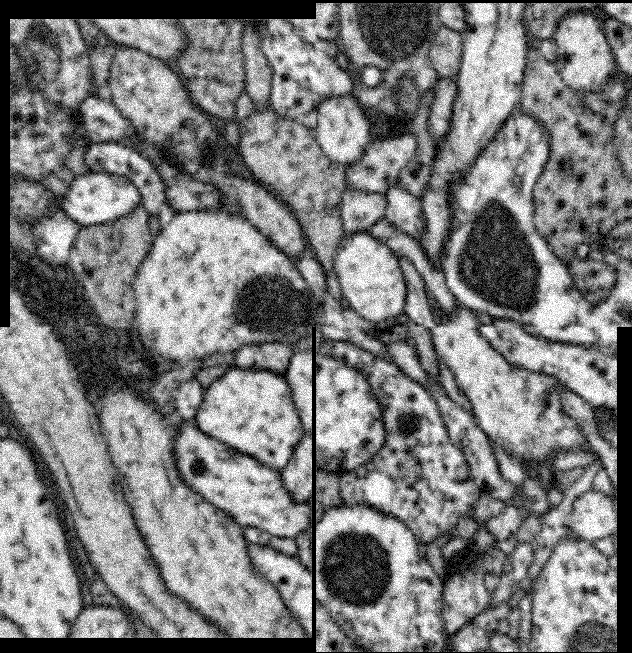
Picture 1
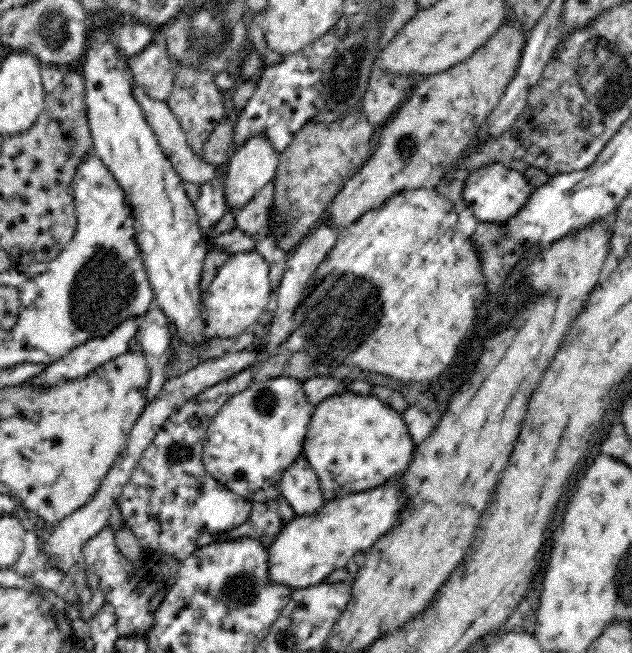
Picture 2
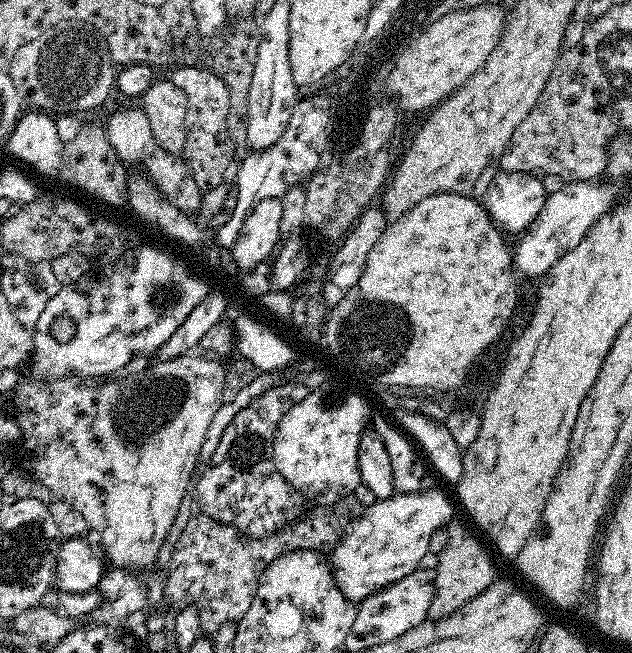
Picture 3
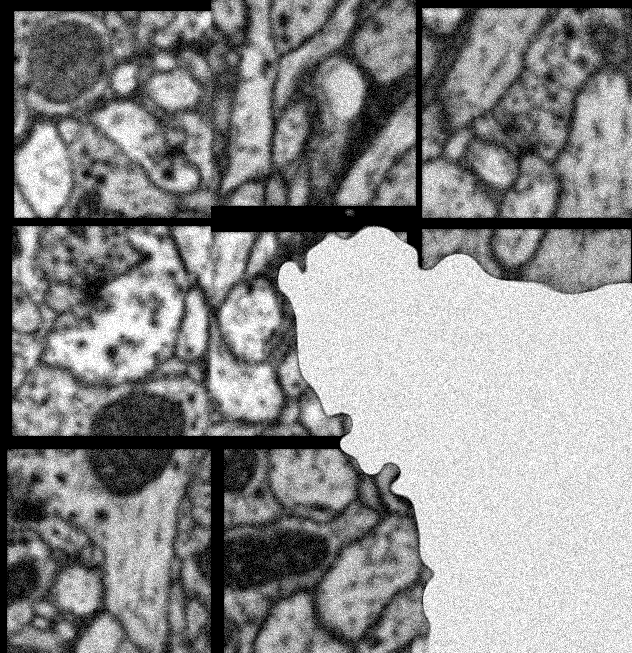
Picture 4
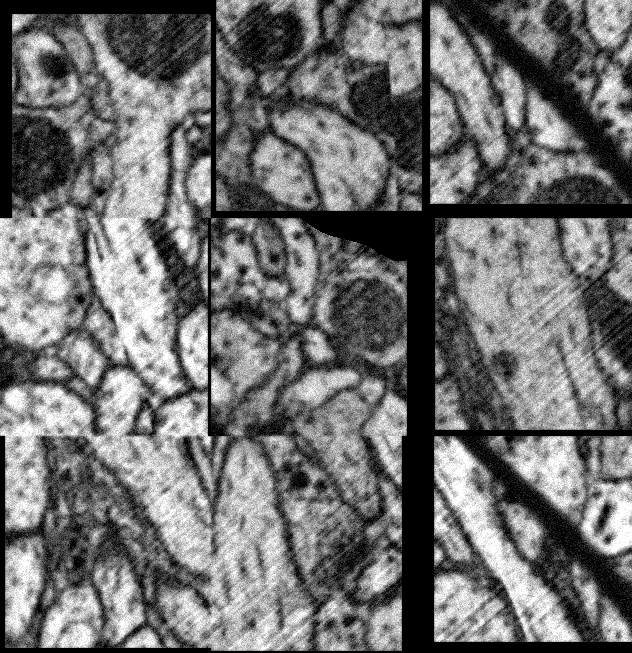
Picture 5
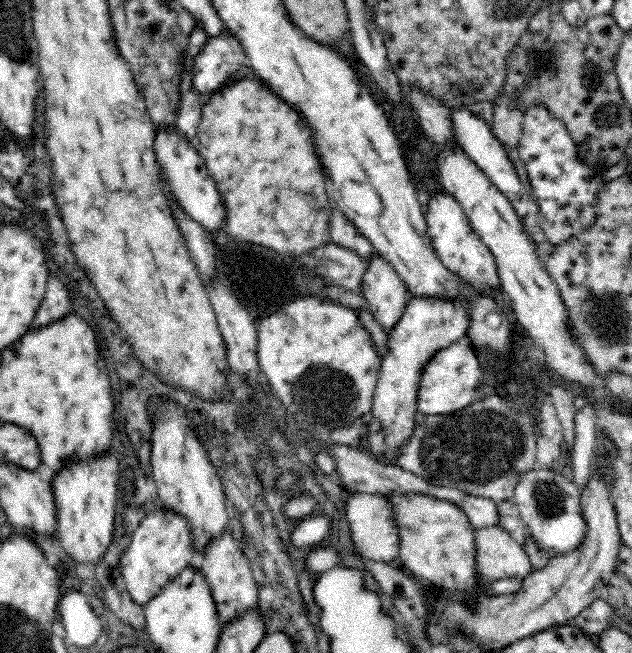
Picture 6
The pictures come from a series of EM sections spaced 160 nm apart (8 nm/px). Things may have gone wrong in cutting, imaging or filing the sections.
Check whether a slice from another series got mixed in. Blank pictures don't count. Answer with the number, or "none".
none

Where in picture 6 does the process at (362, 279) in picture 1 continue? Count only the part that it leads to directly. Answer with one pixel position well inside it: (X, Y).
(461, 252)

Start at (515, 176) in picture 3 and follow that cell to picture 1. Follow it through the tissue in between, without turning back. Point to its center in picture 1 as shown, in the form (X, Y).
(97, 199)

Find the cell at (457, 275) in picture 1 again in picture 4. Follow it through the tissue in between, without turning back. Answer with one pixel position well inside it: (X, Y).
(115, 338)

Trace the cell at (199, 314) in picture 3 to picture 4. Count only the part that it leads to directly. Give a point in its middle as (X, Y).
(193, 340)

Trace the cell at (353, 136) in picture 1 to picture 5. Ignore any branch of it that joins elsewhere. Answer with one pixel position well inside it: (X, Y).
(443, 48)

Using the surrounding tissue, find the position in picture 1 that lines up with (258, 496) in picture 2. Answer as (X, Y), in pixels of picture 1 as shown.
(337, 475)

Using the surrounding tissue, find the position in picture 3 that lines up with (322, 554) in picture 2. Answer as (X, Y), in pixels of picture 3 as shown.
(401, 546)

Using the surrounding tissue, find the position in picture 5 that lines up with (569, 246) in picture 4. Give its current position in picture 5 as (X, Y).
(524, 241)

